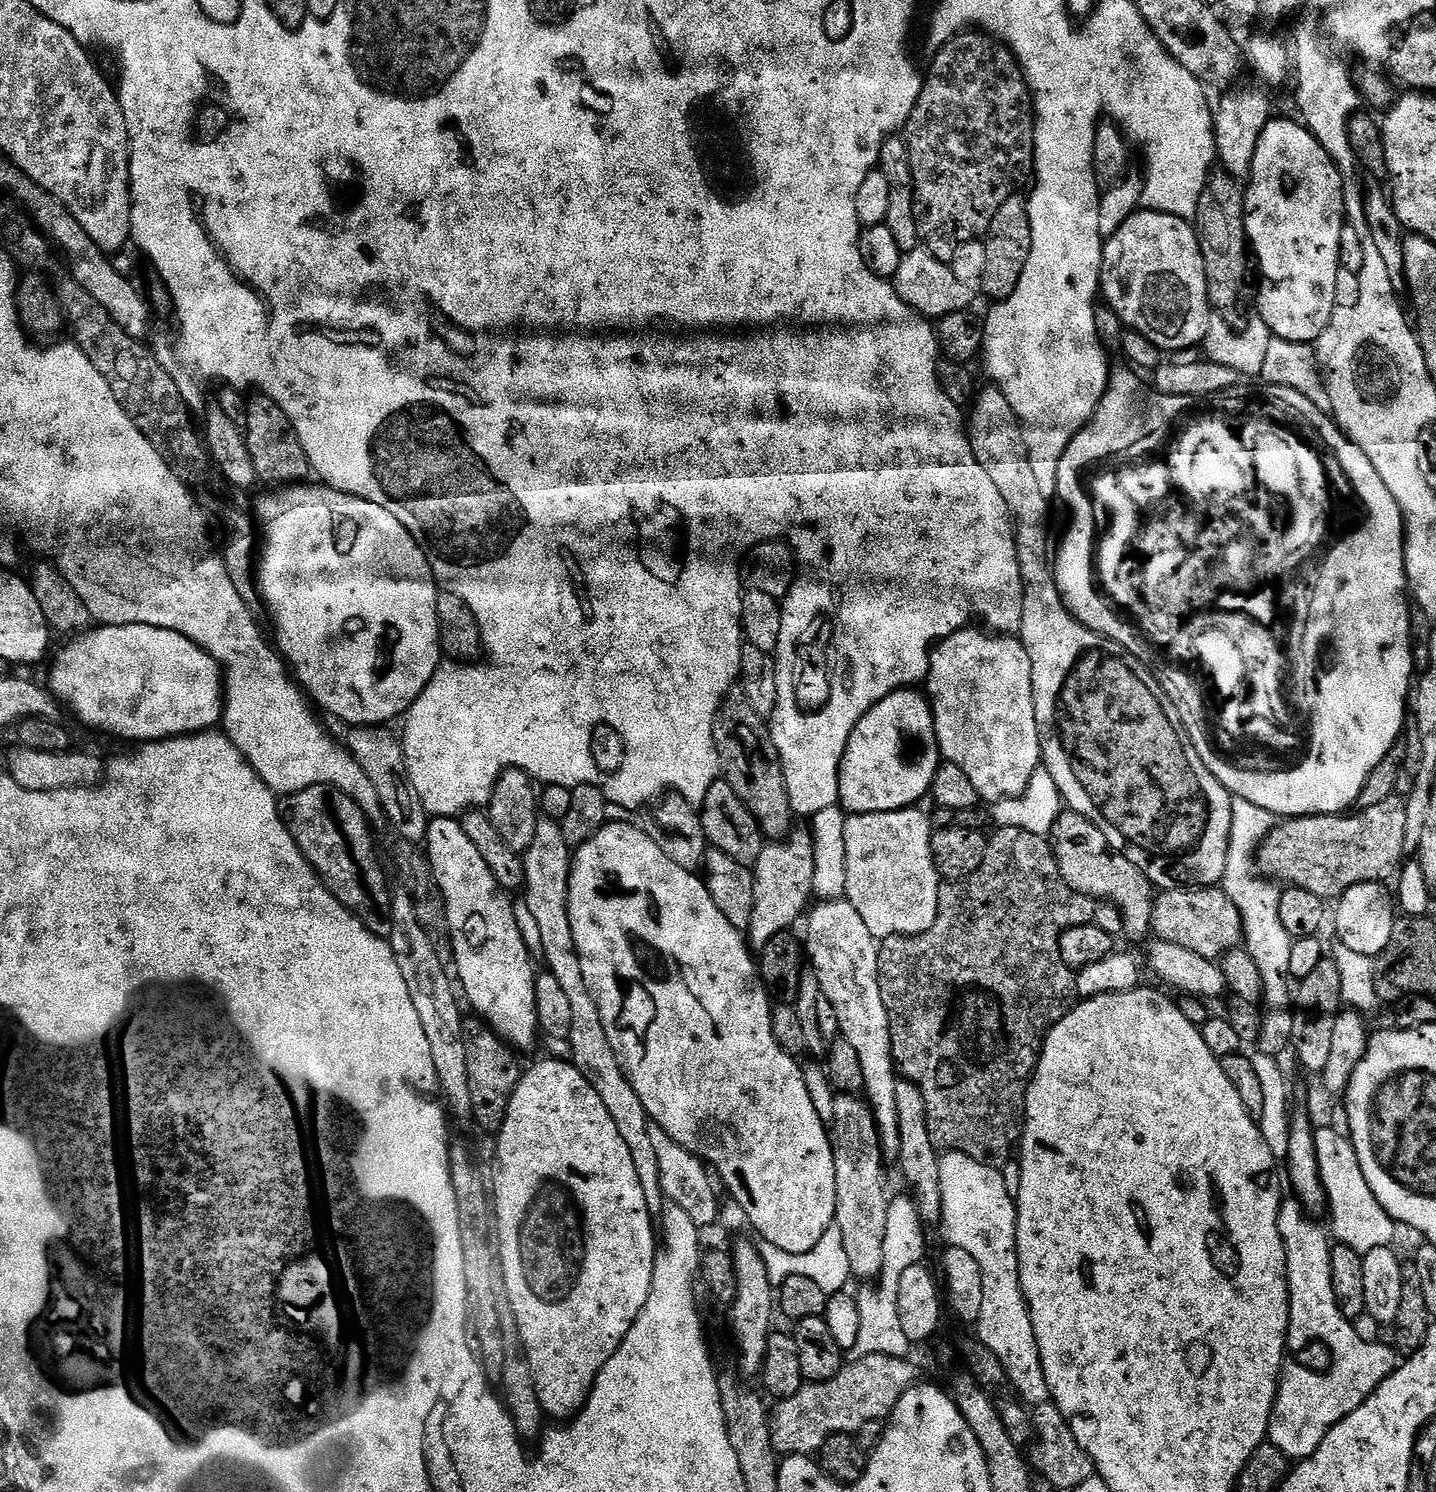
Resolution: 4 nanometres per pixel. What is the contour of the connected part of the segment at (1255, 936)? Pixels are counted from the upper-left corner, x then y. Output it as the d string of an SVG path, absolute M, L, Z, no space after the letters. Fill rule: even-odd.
M1243 803L1239 807L1238 815L1232 819L1232 829L1228 835L1228 857L1222 881L1224 893L1228 895L1230 902L1234 902L1240 915L1243 947L1248 949L1250 958L1254 958L1254 964L1262 974L1264 991L1269 997L1280 996L1288 988L1290 950L1294 939L1286 930L1286 926L1282 926L1282 918L1278 914L1281 889L1275 888L1271 879L1260 880L1259 874L1256 873L1258 866L1254 859L1255 848L1277 823L1276 813L1262 810L1262 806Z

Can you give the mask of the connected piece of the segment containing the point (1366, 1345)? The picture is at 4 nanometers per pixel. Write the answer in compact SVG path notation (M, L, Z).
M1296 1198L1285 1199L1280 1205L1280 1233L1288 1267L1286 1348L1290 1355L1280 1370L1267 1439L1288 1458L1307 1458L1316 1448L1317 1437L1300 1436L1300 1428L1313 1428L1318 1436L1323 1435L1390 1371L1387 1350L1356 1333L1353 1321L1334 1294L1330 1236L1328 1240L1327 1234L1307 1215L1311 1216Z

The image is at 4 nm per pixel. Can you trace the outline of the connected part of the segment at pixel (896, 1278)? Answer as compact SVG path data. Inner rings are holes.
M893 1199L888 1206L888 1225L886 1226L886 1246L884 1247L884 1270L879 1281L880 1293L876 1300L861 1307L862 1326L858 1334L858 1345L873 1356L907 1357L909 1340L902 1334L902 1322L898 1322L898 1282L902 1282L902 1273L910 1266L921 1263L924 1257L924 1240L920 1234L922 1221L911 1199Z

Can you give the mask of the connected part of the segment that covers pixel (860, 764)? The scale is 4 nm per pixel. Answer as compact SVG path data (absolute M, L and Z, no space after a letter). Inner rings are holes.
M911 687L900 688L888 696L876 701L854 726L850 738L846 742L844 757L840 763L840 798L845 813L858 812L893 812L899 808L911 808L919 805L923 796L932 791L934 774L939 770L942 757L936 723L932 717L932 705L927 695L912 692Z

